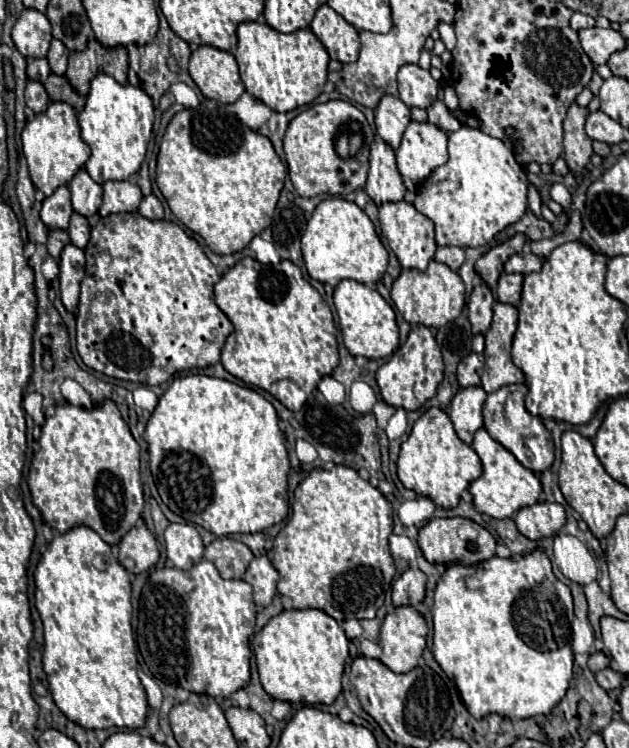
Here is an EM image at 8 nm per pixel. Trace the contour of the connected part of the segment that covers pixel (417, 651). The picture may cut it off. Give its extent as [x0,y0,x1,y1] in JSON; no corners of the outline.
[381,605,428,673]

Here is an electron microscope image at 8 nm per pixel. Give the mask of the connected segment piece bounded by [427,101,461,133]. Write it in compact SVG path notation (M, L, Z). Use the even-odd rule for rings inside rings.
M435 101L435 103L427 109L427 113L429 113L429 123L433 123L435 127L441 127L441 131L445 131L445 133L457 131L457 129L461 127L461 123L459 123L455 117L451 117L451 113L449 113L449 109L445 107L443 101Z

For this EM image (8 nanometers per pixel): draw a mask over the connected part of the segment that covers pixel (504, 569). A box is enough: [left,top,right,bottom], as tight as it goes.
[431,549,573,719]

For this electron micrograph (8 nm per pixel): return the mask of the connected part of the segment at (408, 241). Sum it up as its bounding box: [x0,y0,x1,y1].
[379,201,437,271]

